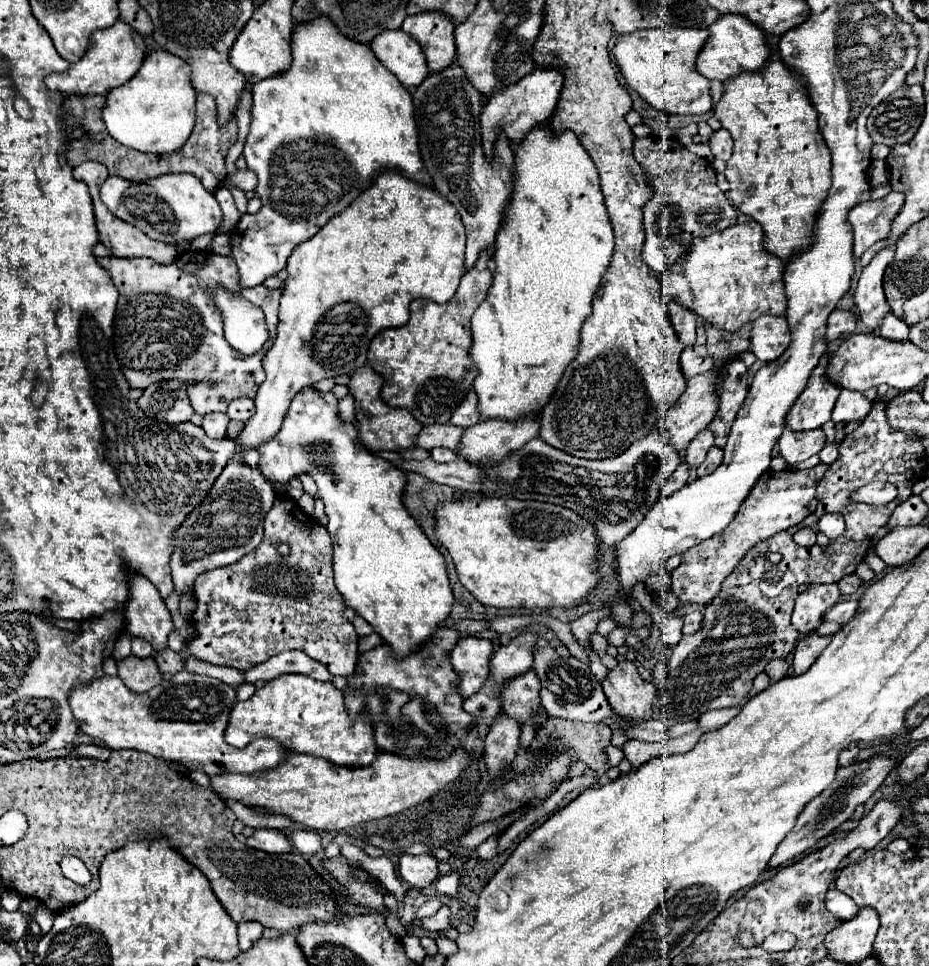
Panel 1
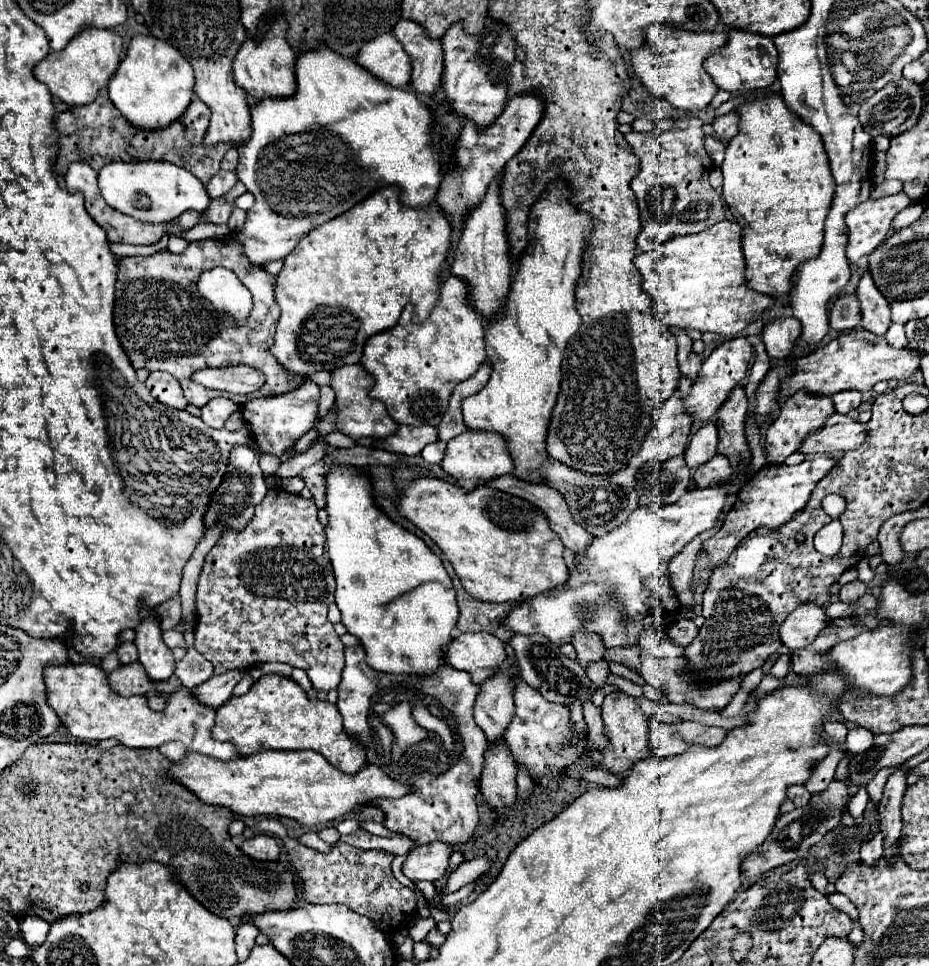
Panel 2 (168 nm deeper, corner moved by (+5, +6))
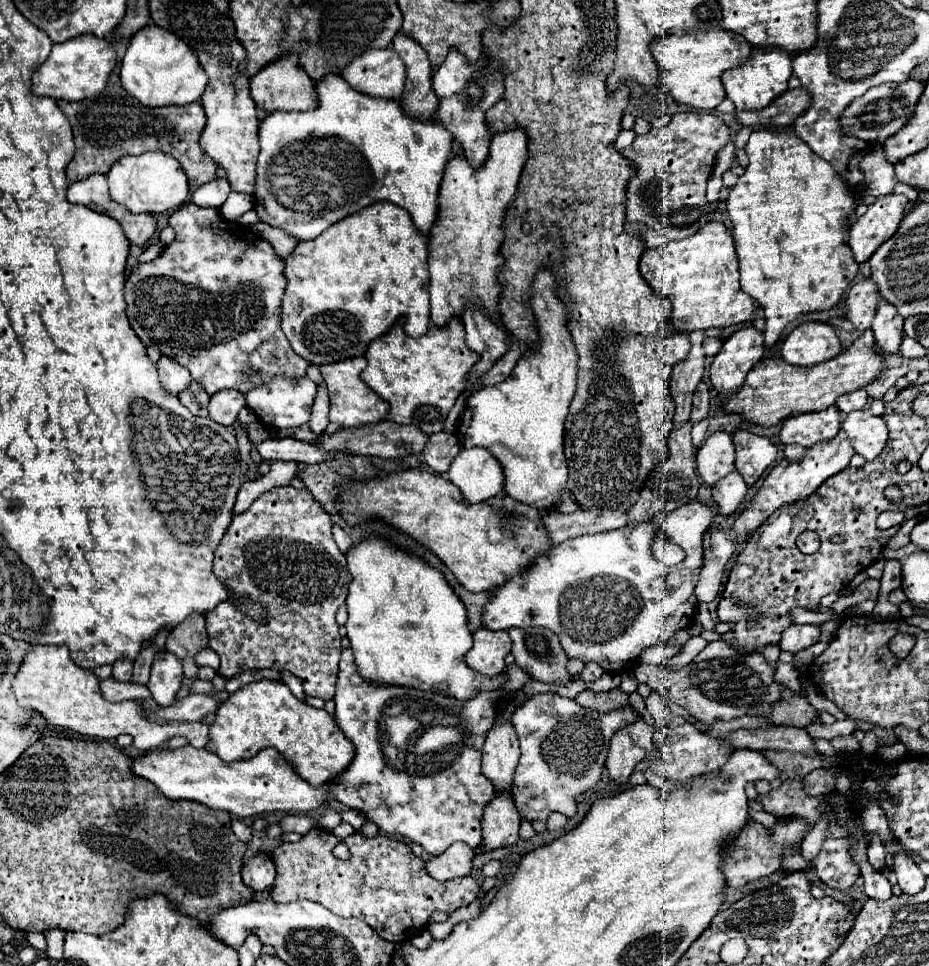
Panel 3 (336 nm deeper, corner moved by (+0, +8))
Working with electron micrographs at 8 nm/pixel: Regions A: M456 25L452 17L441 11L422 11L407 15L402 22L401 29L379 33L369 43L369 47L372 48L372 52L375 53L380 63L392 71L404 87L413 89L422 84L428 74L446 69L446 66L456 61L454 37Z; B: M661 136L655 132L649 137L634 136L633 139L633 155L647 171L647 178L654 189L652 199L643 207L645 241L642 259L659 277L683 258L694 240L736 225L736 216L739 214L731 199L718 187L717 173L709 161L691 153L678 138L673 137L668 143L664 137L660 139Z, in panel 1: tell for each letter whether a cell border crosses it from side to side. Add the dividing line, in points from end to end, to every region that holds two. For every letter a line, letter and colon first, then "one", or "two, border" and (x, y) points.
A: two, border (401, 29), (415, 38), (424, 53), (427, 69), (430, 72)
B: one

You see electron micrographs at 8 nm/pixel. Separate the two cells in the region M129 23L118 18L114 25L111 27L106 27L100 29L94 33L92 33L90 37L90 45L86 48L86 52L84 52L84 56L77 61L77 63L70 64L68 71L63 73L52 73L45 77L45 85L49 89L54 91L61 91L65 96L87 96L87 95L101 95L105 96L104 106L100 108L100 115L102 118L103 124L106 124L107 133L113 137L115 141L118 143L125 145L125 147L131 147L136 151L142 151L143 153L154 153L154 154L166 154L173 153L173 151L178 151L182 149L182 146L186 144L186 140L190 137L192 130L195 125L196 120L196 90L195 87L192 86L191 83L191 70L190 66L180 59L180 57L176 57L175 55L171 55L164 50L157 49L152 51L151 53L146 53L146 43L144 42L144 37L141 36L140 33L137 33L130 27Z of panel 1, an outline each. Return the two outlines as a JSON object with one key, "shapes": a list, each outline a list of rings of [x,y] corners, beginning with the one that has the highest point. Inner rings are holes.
{"shapes":[[[[118,18],[111,27],[92,33],[84,56],[77,63],[70,64],[68,71],[46,76],[45,85],[54,91],[61,91],[65,96],[106,96],[111,90],[130,81],[138,73],[147,56],[144,37],[130,26]]],[[[161,48],[147,54],[130,81],[106,94],[100,115],[107,133],[125,147],[143,153],[166,154],[182,149],[196,120],[197,91],[190,75],[190,66],[180,57]]]]}

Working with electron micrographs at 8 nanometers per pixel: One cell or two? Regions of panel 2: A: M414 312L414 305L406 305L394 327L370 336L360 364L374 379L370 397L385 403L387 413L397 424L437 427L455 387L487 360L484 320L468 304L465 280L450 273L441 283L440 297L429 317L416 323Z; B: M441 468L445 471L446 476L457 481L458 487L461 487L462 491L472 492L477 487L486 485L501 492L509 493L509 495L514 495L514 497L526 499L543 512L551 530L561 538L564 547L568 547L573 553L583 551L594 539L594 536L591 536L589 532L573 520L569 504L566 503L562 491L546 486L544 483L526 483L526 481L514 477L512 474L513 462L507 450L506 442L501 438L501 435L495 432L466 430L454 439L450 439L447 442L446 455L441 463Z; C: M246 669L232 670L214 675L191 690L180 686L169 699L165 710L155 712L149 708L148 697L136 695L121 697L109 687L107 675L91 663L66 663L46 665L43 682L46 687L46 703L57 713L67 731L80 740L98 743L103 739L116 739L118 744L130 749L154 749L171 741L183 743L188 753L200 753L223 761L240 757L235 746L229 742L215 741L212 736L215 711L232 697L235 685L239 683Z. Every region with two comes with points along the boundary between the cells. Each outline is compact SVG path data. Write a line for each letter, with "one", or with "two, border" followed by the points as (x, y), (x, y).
A: one
B: two, border (511, 474), (502, 475), (484, 484)
C: two, border (192, 690), (192, 696), (199, 703), (215, 709)

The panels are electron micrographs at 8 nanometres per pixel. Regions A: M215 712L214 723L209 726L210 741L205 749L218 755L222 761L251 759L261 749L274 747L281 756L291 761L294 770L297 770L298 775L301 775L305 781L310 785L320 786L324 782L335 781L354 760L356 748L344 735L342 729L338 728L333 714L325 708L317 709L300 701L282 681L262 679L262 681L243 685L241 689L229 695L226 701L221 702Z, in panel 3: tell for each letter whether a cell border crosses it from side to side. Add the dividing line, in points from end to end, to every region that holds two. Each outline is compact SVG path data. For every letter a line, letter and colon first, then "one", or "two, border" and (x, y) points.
A: one

